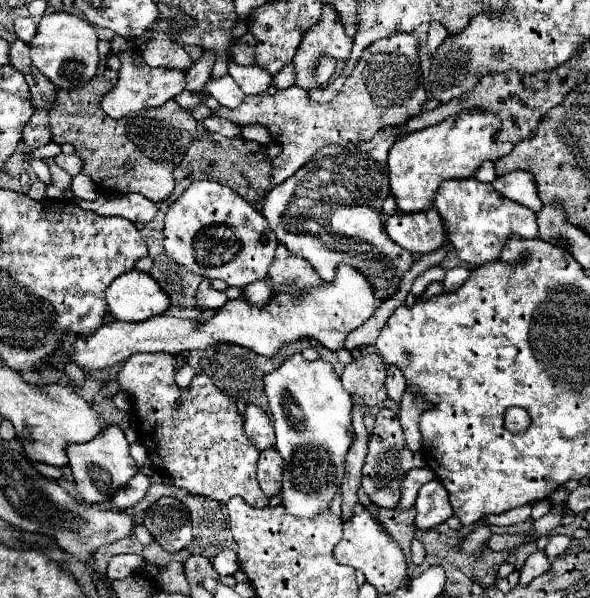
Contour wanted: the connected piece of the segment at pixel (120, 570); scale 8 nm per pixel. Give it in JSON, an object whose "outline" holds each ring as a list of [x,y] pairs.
{"outline":[[[115,555],[107,565],[107,579],[123,579],[137,573],[145,565],[145,559],[139,555]]]}

